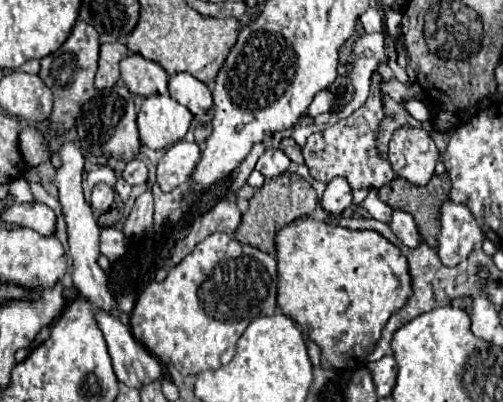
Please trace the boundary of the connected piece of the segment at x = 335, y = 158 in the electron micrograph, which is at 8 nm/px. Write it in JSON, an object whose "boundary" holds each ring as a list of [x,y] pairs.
{"boundary":[[[379,73],[373,74],[370,97],[366,101],[366,107],[354,111],[348,119],[338,121],[330,129],[324,129],[308,137],[302,153],[304,153],[304,163],[316,181],[330,183],[334,177],[344,177],[348,179],[352,189],[370,191],[370,189],[380,189],[382,185],[396,179],[388,159],[380,151],[380,133],[382,133],[380,123],[384,119],[380,90],[382,82],[382,76]]]}

